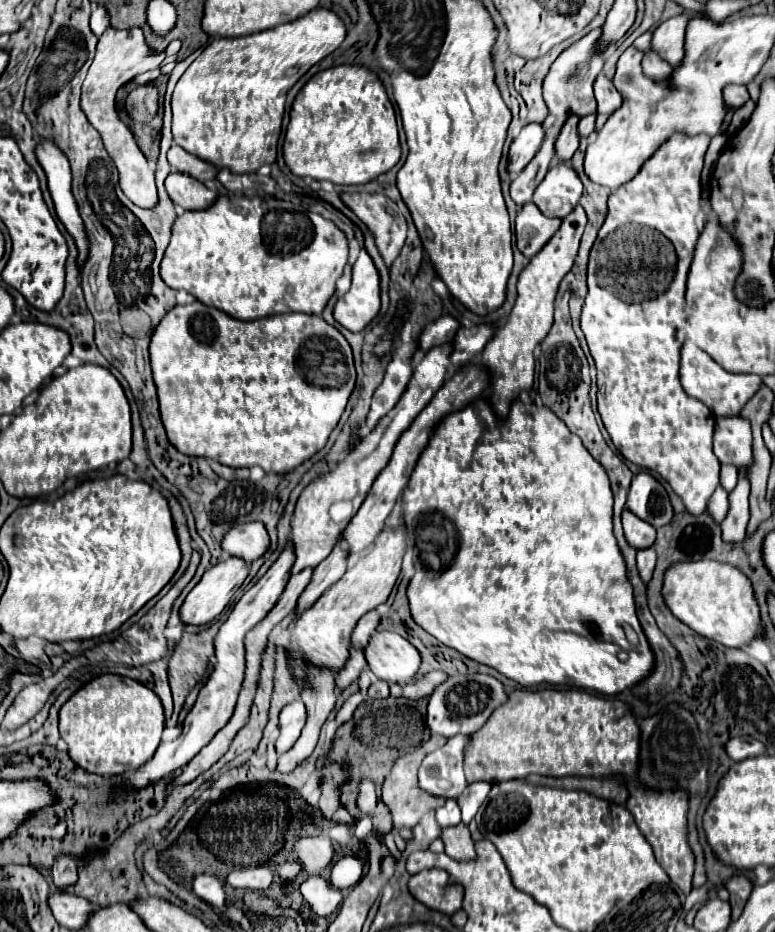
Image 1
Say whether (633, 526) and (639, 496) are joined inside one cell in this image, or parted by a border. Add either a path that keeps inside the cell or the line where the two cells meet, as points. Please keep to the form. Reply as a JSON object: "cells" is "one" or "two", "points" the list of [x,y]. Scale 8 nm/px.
{"cells":"two","points":[[626,506],[638,518],[652,524],[657,529]]}

